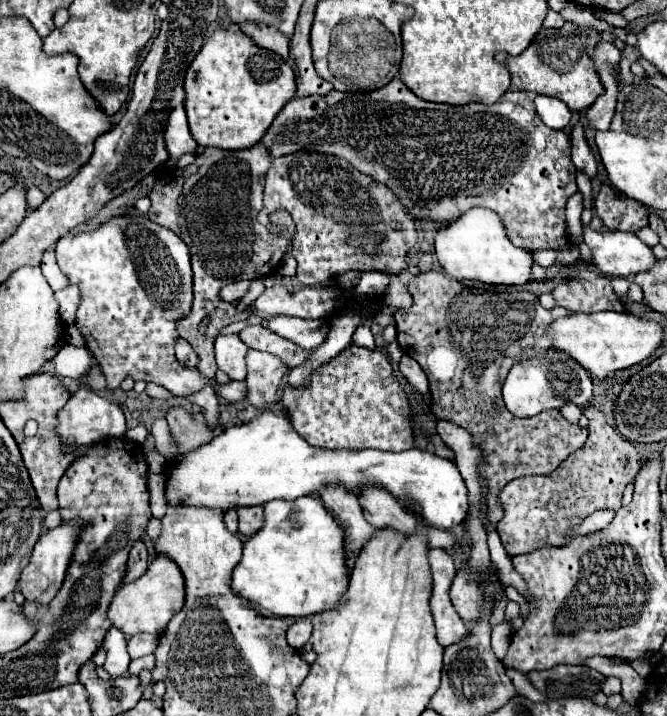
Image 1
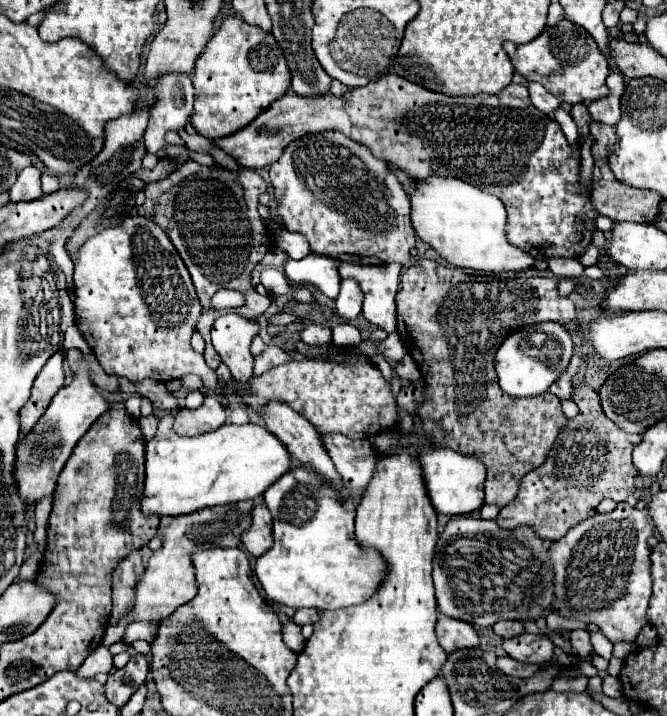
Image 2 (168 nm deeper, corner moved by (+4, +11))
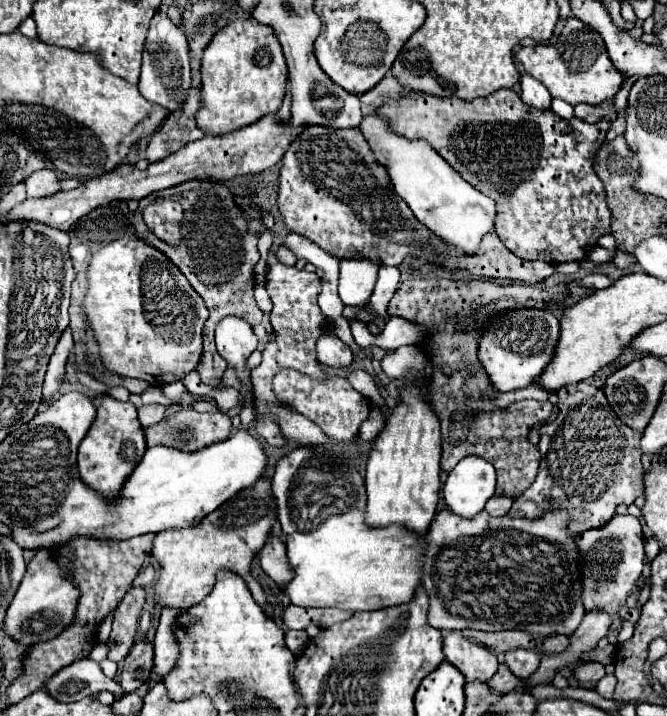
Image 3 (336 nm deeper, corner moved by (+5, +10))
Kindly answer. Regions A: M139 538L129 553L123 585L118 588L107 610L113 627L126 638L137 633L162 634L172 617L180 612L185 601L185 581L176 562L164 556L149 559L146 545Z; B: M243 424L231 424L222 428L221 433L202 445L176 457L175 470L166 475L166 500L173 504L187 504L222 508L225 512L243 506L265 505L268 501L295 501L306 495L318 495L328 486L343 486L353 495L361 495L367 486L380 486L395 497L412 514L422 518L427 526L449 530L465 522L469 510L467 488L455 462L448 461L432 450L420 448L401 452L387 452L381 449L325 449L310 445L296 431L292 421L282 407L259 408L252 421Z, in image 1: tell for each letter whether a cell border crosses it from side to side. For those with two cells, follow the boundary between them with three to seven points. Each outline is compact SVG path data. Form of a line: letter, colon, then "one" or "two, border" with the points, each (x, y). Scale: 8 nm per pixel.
A: two, border (150, 560), (146, 569), (138, 578), (123, 583)
B: one

